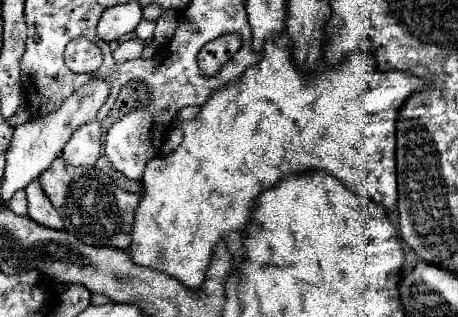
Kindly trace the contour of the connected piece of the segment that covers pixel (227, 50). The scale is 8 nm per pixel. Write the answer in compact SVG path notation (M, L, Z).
M224 34L212 42L208 42L200 50L200 70L204 76L216 76L220 68L238 52L240 36L238 34Z

